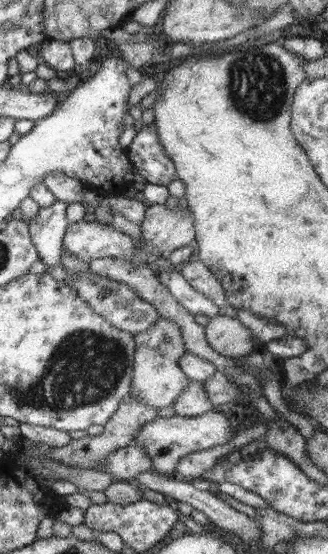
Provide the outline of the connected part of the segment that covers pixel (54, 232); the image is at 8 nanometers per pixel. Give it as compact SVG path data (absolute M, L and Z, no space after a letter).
M56 200L52 205L40 208L31 220L26 221L33 246L48 272L61 263L63 237L70 225L68 205L65 201Z

